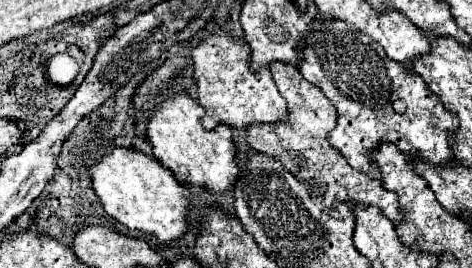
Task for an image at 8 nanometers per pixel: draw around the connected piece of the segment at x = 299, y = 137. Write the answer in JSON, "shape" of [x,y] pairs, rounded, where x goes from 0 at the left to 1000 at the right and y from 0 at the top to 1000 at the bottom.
{"shape":[[[576,228],[568,250],[576,265],[585,325],[593,332],[593,354],[610,384],[610,437],[606,451],[585,459],[530,459],[521,474],[521,526],[542,563],[593,593],[593,608],[619,653],[631,653],[631,668],[691,690],[691,765],[703,765],[712,743],[725,743],[733,757],[801,765],[818,795],[818,810],[839,832],[852,802],[843,787],[843,735],[835,728],[835,713],[818,713],[801,668],[784,668],[775,646],[742,623],[729,578],[712,549],[699,549],[691,504],[712,474],[712,414],[695,362],[669,317],[648,310],[648,295],[640,295],[640,280],[631,280],[631,257],[614,235]]]}

